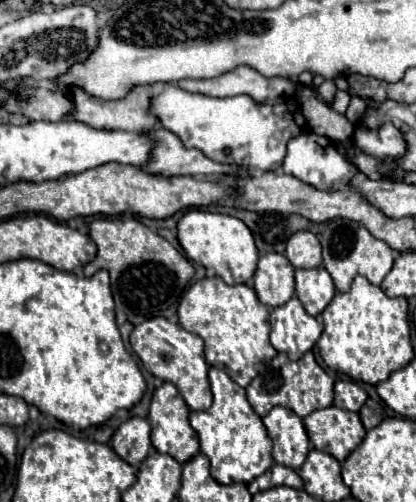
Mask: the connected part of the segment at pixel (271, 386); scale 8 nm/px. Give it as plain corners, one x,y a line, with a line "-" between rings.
279,352
271,362
265,364
265,368
251,380
245,390
249,404
259,416
265,416
275,406
285,406
291,408
299,418
305,418
307,414
333,404
333,384
335,378
317,364
313,352
307,352
295,362
289,360
283,352

